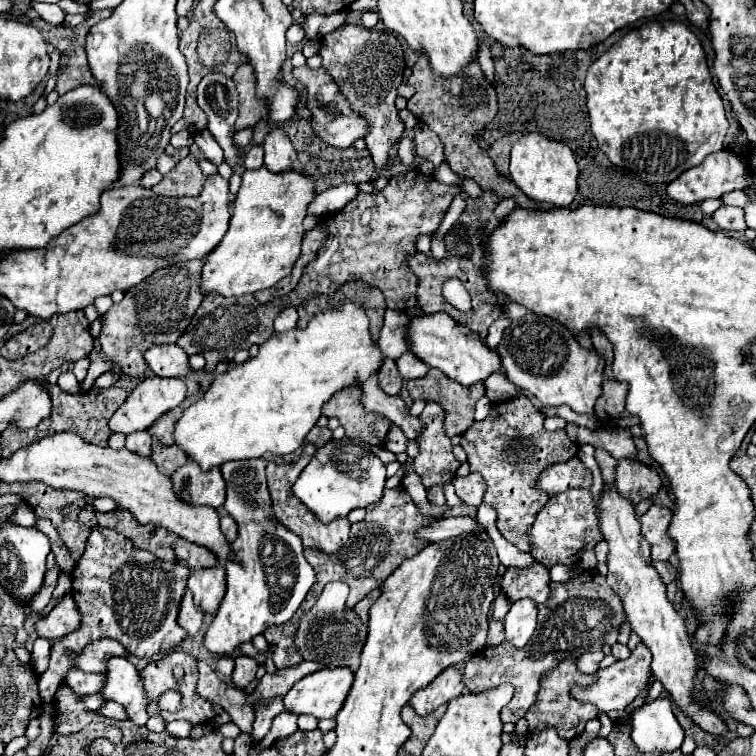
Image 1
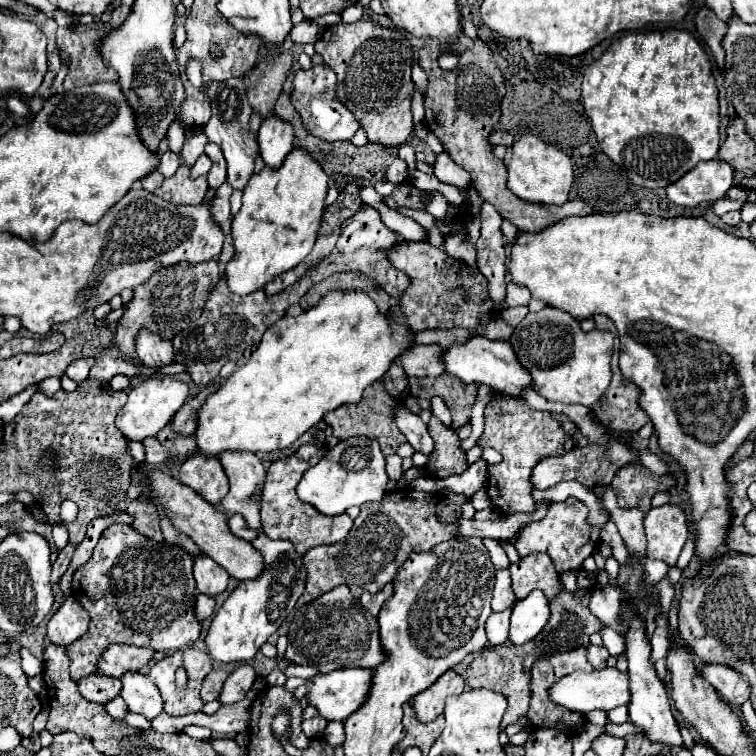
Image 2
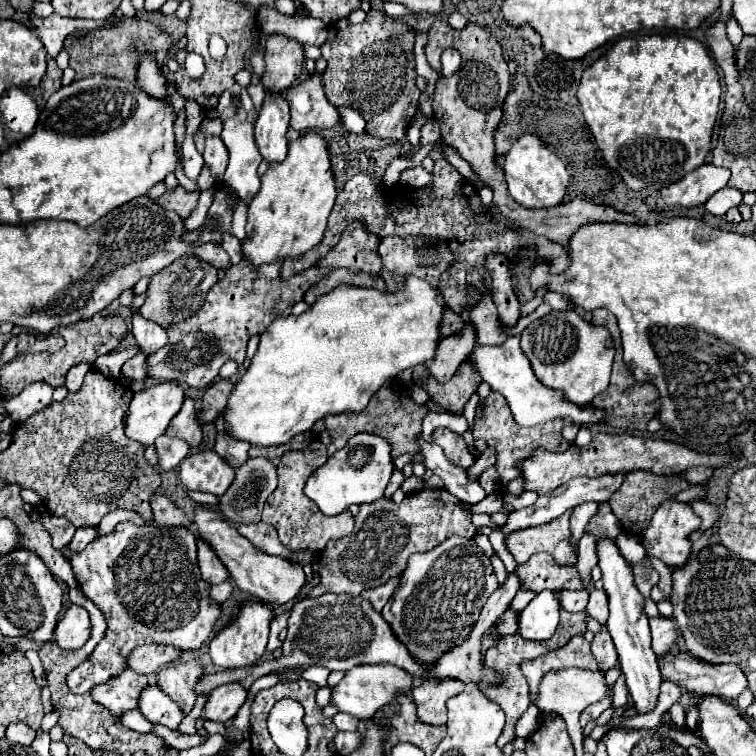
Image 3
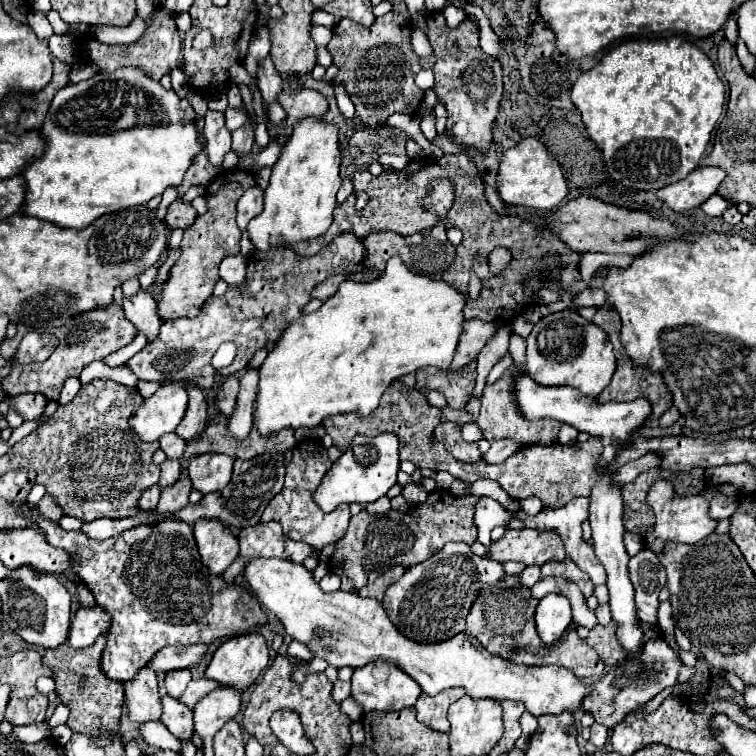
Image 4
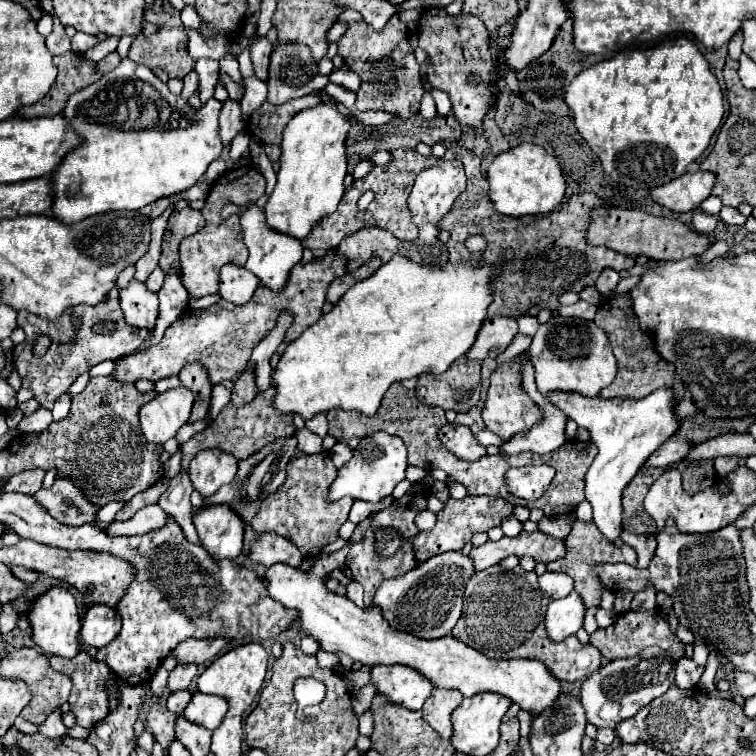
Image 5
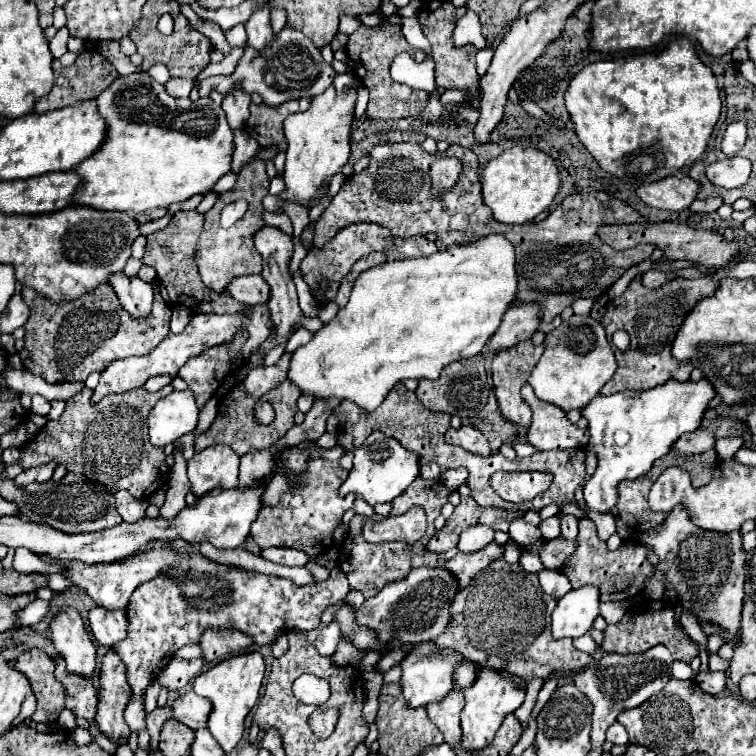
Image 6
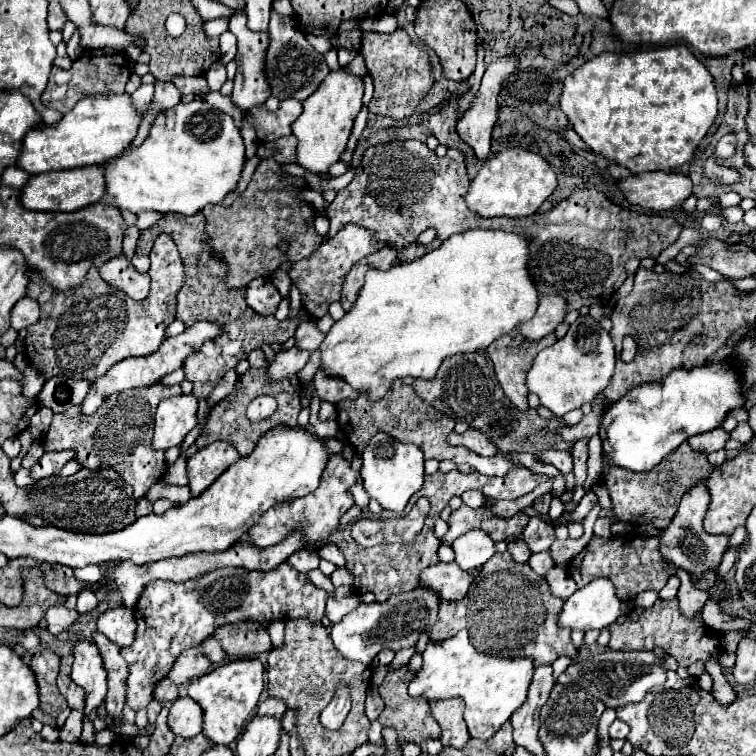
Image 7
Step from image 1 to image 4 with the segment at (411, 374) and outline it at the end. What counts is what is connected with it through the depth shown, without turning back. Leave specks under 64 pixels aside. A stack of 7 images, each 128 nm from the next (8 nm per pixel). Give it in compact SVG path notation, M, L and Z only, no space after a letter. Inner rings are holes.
M476 318L464 320L464 332L462 332L462 336L458 340L454 360L452 360L450 368L448 368L448 372L460 370L462 366L476 360L478 352L482 350L486 340L494 334L494 330L496 330L496 324L492 324L492 322L482 322L482 320L476 320Z

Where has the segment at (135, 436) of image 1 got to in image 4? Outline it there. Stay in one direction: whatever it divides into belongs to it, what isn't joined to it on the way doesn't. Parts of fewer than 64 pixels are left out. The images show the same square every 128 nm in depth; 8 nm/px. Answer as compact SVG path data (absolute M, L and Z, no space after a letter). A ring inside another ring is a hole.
M172 432L172 434L166 434L164 438L160 438L160 448L166 452L166 456L170 460L180 460L186 450L186 440Z

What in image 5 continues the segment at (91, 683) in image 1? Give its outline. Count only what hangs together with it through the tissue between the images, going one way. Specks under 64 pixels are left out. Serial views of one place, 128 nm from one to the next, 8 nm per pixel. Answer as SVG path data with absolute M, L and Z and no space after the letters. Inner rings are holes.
M154 702L146 714L146 726L154 734L154 738L168 750L168 744L174 740L174 720L176 714L168 712L168 708L160 702Z

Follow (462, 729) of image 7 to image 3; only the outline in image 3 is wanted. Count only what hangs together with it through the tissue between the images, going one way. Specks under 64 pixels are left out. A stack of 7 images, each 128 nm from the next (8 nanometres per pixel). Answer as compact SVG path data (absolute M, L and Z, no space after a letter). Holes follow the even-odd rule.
M454 678L426 680L412 690L412 698L418 706L418 718L426 724L446 724L446 700L464 690L464 682Z

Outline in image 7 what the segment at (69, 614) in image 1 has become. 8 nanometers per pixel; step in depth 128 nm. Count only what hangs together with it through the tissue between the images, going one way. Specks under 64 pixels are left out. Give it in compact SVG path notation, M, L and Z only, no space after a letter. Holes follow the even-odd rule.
M112 608L98 616L96 630L118 646L130 646L136 632L134 612L130 608Z

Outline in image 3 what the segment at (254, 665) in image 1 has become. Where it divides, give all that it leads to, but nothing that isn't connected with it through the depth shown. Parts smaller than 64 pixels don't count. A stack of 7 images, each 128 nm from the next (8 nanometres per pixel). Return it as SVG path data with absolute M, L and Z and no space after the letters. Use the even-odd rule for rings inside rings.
M240 682L222 684L210 694L202 716L214 722L228 722L230 718L234 718L244 700L246 700L246 688Z

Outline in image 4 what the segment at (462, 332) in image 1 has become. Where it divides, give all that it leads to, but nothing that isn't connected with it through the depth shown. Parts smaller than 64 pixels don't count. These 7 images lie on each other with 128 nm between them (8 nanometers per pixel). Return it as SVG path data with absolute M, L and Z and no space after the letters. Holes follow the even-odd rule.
M528 374L514 376L512 396L516 400L520 414L530 422L540 420L540 418L552 418L552 420L558 420L562 424L570 424L578 430L584 430L592 436L600 436L604 440L604 454L600 458L600 470L602 472L614 460L616 446L634 440L634 430L640 428L646 422L646 418L650 416L648 400L600 404L596 398L580 396L580 392L576 392L576 388L548 388L548 386L536 384Z

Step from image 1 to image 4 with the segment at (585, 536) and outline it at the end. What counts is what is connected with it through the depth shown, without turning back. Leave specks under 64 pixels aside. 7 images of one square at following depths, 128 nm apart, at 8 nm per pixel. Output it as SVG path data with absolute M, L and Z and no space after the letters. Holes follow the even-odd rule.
M520 528L520 530L506 530L506 534L498 542L492 542L490 558L496 560L496 562L514 560L514 562L524 562L526 566L530 566L530 564L540 566L540 564L544 564L548 560L564 560L566 552L564 552L564 544L560 540L560 534L556 534L554 530Z

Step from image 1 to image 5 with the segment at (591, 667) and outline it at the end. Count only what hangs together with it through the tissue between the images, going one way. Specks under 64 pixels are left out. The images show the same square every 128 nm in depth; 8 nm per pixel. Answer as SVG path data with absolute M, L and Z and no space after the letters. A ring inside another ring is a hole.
M658 610L654 612L626 612L616 618L616 622L608 628L598 628L594 634L590 634L590 644L596 646L606 660L616 658L632 658L638 652L642 652L648 646L660 646L664 648L674 660L684 656L684 644L670 632L668 622L660 616Z

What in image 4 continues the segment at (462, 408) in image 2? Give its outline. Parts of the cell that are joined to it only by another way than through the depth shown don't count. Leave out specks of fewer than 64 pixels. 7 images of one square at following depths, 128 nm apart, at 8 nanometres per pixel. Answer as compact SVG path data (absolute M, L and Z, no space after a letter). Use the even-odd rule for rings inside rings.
M470 362L468 366L456 370L456 372L428 372L422 370L422 376L426 376L426 384L422 390L438 390L446 396L446 402L454 410L462 410L468 400L472 398L472 390L476 384L476 362Z

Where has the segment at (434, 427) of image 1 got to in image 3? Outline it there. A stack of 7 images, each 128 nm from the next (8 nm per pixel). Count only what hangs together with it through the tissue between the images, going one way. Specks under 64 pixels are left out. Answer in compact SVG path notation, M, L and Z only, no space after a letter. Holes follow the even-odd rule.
M436 428L432 432L432 440L444 450L446 458L454 464L454 466L460 466L464 470L468 470L472 464L474 464L474 456L468 452L468 446L466 442L452 430L448 428Z

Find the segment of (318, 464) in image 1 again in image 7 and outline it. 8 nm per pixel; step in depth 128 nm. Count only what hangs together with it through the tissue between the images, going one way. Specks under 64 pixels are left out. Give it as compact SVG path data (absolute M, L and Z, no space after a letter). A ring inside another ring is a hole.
M380 432L368 440L360 458L362 458L360 476L368 496L378 500L384 510L402 512L410 496L416 490L420 490L424 482L424 454L420 452L420 448L416 448L414 444L396 442L392 436Z

